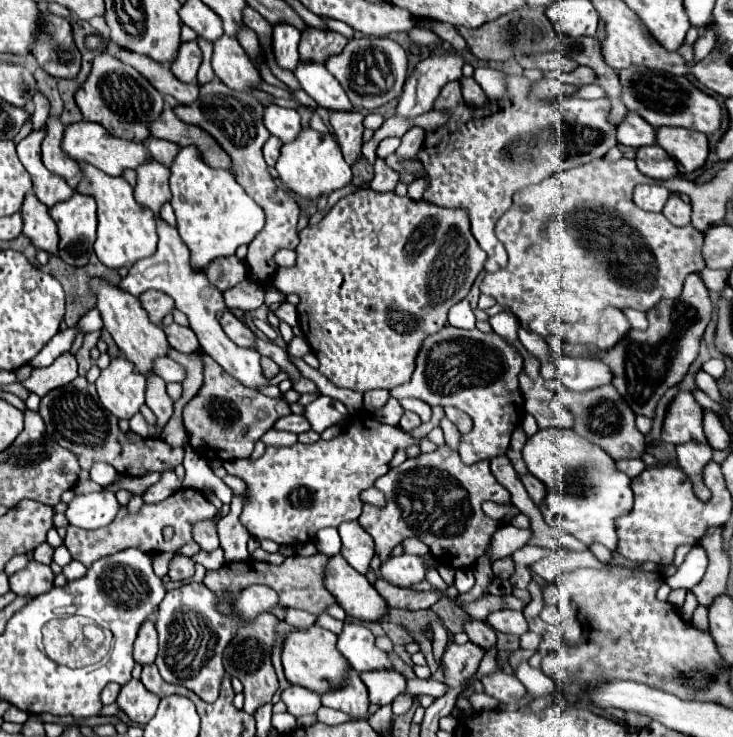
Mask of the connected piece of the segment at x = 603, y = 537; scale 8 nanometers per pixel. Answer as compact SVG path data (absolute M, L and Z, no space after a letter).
M542 429L526 441L524 463L548 489L540 505L548 525L574 535L586 547L602 543L610 551L616 551L616 519L632 511L632 489L628 475L616 467L614 459L606 451L574 435L570 429Z

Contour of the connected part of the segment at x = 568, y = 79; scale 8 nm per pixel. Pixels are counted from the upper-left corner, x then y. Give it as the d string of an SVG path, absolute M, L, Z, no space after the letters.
M576 67L574 71L570 73L546 73L548 79L558 79L558 81L564 81L564 83L570 83L570 85L588 85L588 83L596 83L596 77L594 77L594 71L590 71L588 67Z

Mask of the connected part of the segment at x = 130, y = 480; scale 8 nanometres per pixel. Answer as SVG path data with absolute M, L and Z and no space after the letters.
M153 472L143 477L123 476L117 484L108 486L105 490L117 492L121 489L125 489L133 494L141 495L150 486L156 483L160 477L161 472Z

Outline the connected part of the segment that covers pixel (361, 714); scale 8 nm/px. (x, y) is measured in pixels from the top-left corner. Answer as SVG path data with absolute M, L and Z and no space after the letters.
M356 671L346 673L346 683L338 691L328 691L322 695L322 705L330 709L340 709L356 719L364 719L368 713L368 691Z

